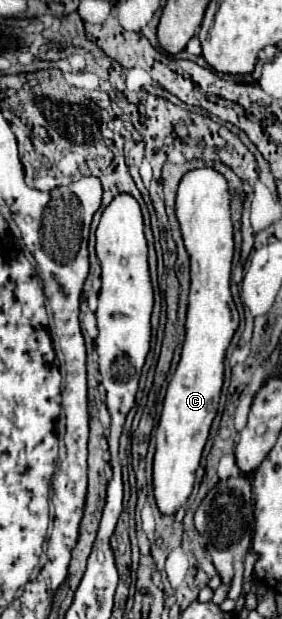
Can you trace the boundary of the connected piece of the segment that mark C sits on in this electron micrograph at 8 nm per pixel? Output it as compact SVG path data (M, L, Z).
M213 168L187 172L177 190L175 212L181 224L185 248L191 256L191 292L181 360L167 386L163 412L155 432L157 446L153 460L153 492L163 514L175 514L193 490L195 470L199 468L201 454L209 438L209 428L217 414L225 354L239 326L239 316L235 318L233 314L233 296L229 290L233 226L225 178Z

